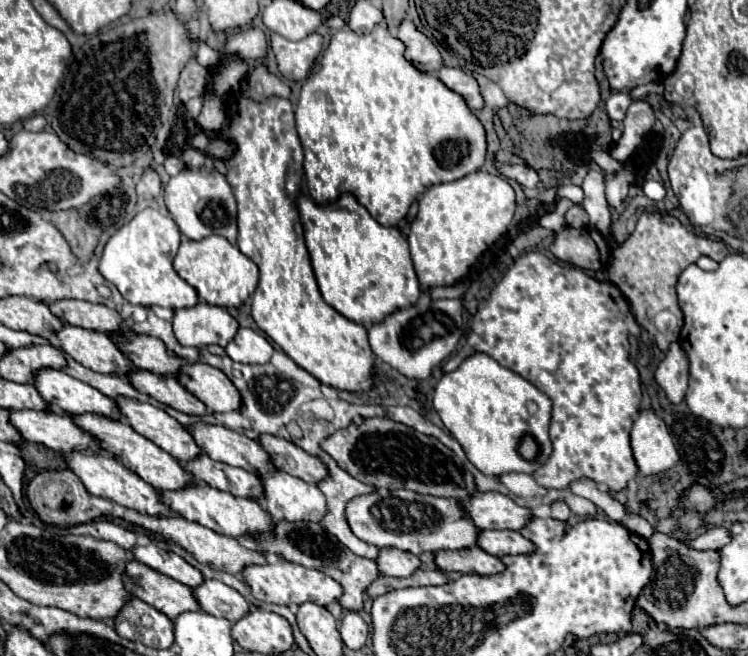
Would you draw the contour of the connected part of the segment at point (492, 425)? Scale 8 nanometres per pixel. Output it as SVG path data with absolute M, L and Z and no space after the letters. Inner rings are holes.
M485 353L467 357L459 369L443 375L435 387L433 405L443 425L461 443L467 459L485 475L531 475L551 457L551 399L533 383L499 365ZM529 403L535 403L535 409L529 409ZM525 437L531 437L537 443L537 455L533 461L527 461L519 453Z

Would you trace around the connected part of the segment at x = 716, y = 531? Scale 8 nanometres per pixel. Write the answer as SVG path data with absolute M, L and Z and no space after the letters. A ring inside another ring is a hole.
M709 527L695 541L685 541L685 543L695 549L721 549L729 541L731 541L731 533L727 527Z

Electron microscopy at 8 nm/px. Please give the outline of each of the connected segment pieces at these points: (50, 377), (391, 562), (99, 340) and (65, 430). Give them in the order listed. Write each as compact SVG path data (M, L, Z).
M39 369L35 373L33 387L49 405L57 405L67 413L99 413L111 419L121 419L119 409L111 397L95 391L91 385L85 385L61 369Z
M395 547L379 549L375 563L377 563L379 573L389 575L389 577L407 577L419 569L419 559L415 555L395 549Z
M63 325L63 329L55 331L55 335L61 343L61 349L87 369L125 377L125 373L133 367L105 333Z
M9 409L9 423L21 433L25 441L45 445L53 451L71 451L71 447L91 447L103 451L91 435L83 435L63 411L45 413L35 409Z

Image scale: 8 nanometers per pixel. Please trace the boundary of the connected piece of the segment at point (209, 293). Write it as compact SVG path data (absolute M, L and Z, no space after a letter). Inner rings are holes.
M211 235L201 241L183 239L173 259L173 267L181 279L185 279L191 287L197 289L203 301L227 309L239 307L255 291L259 279L257 265L221 235Z

